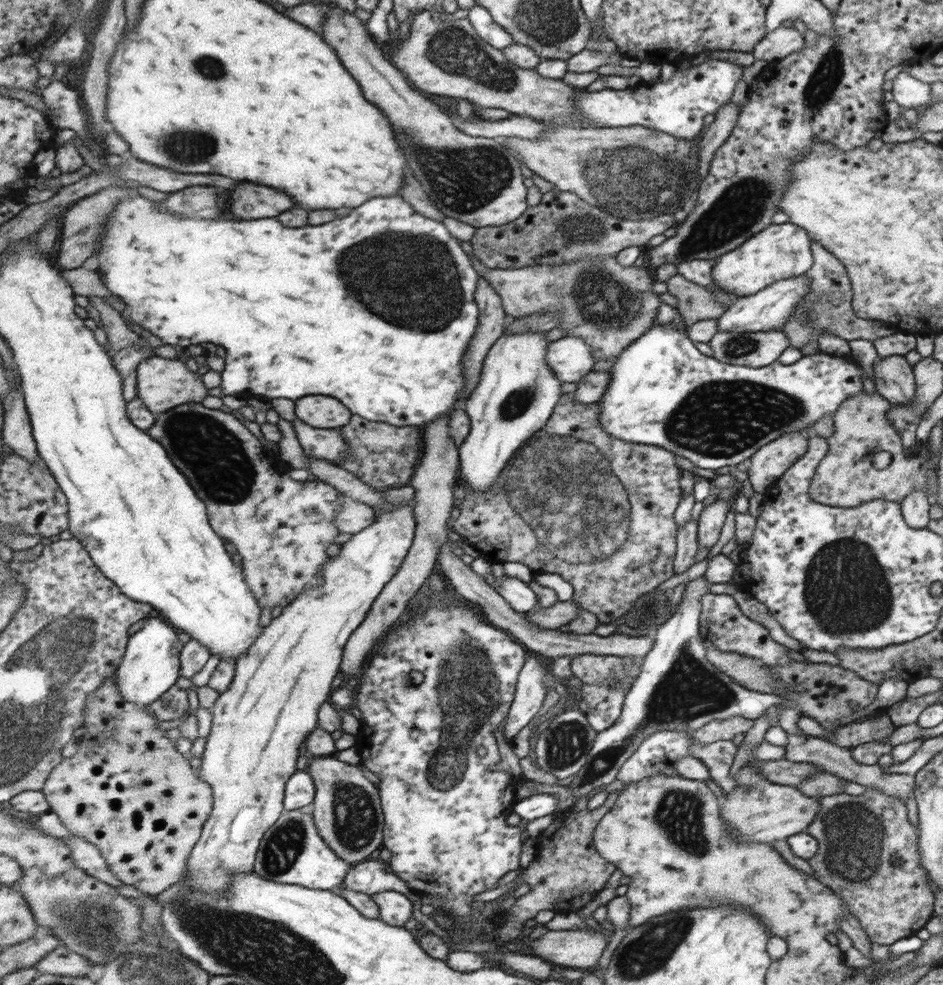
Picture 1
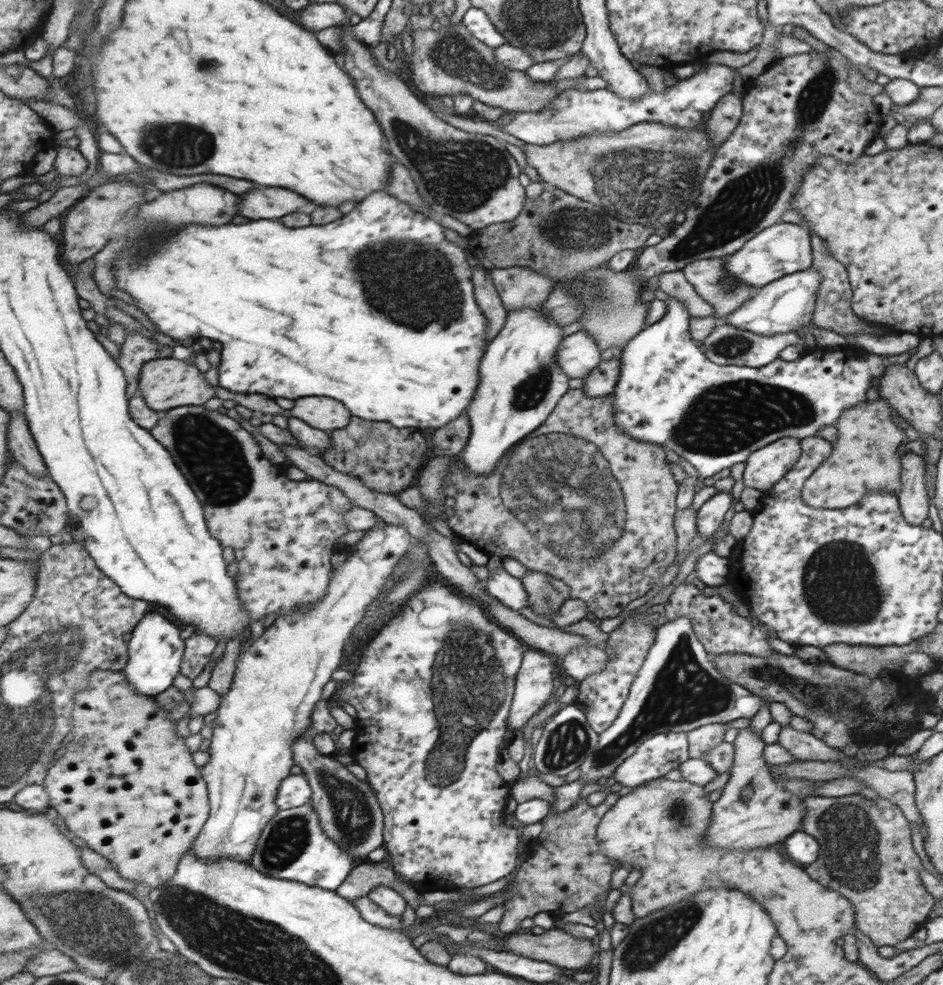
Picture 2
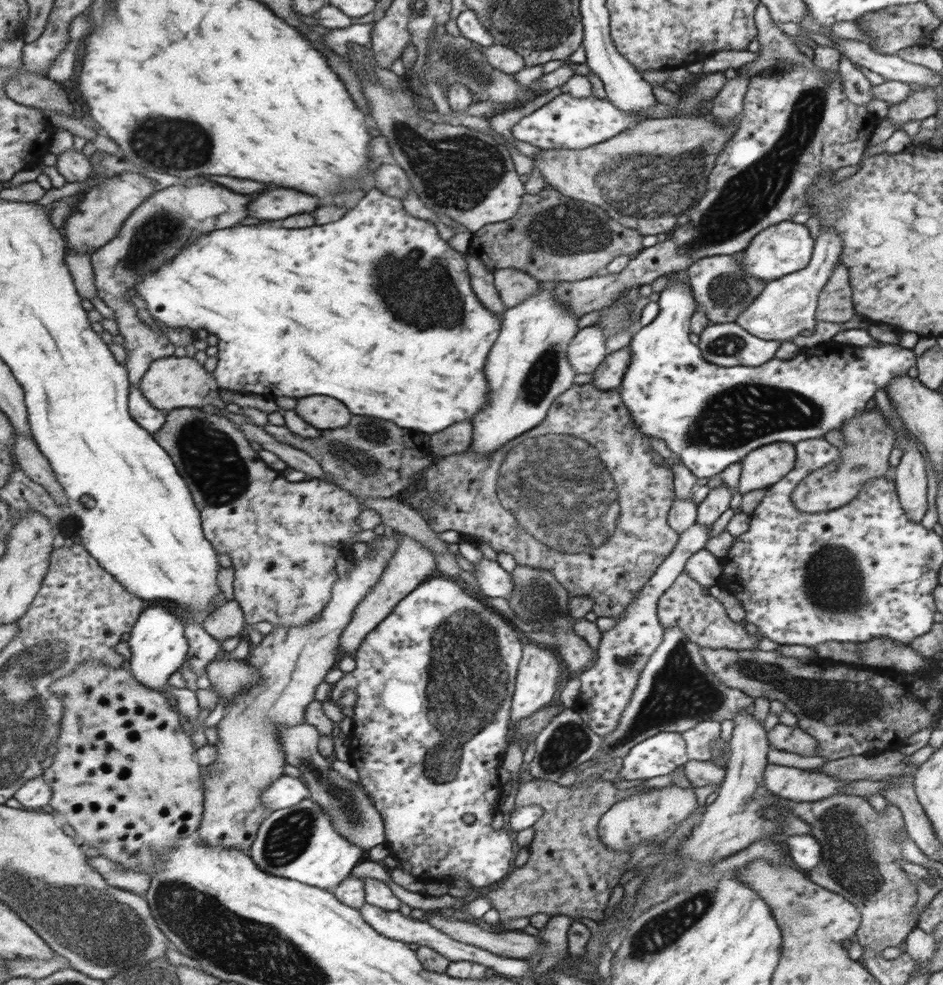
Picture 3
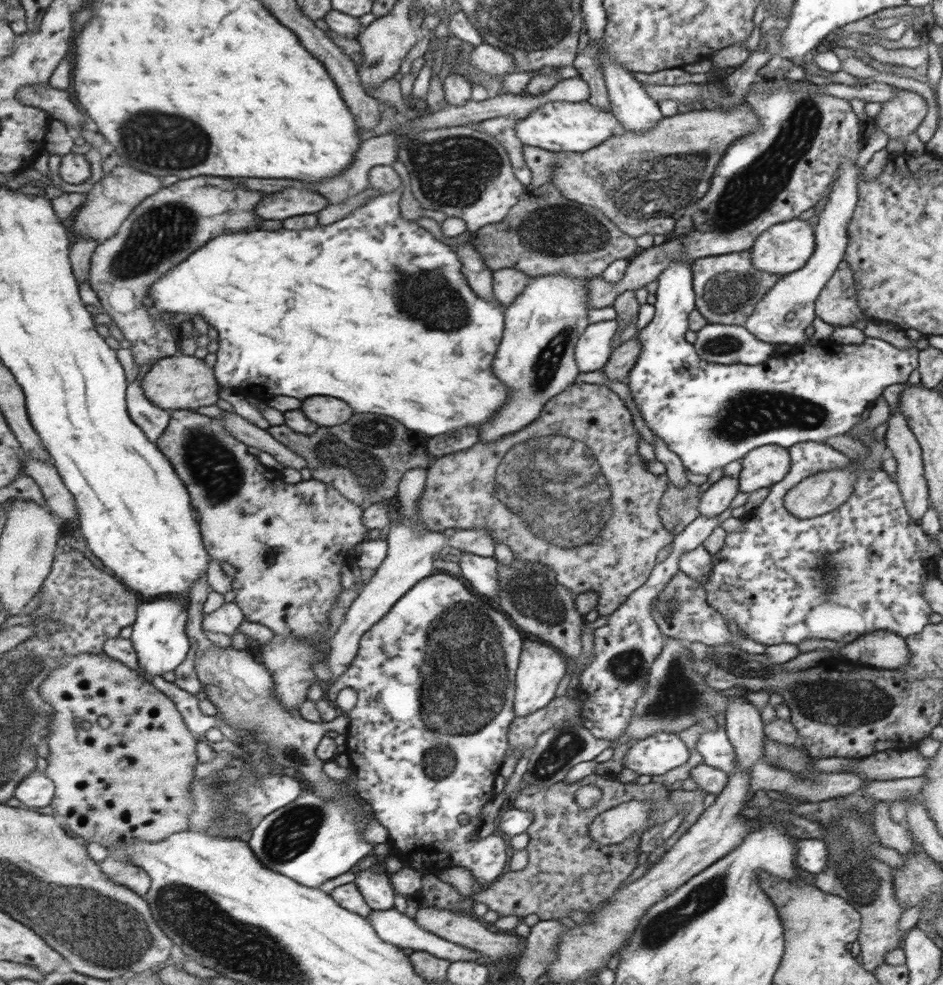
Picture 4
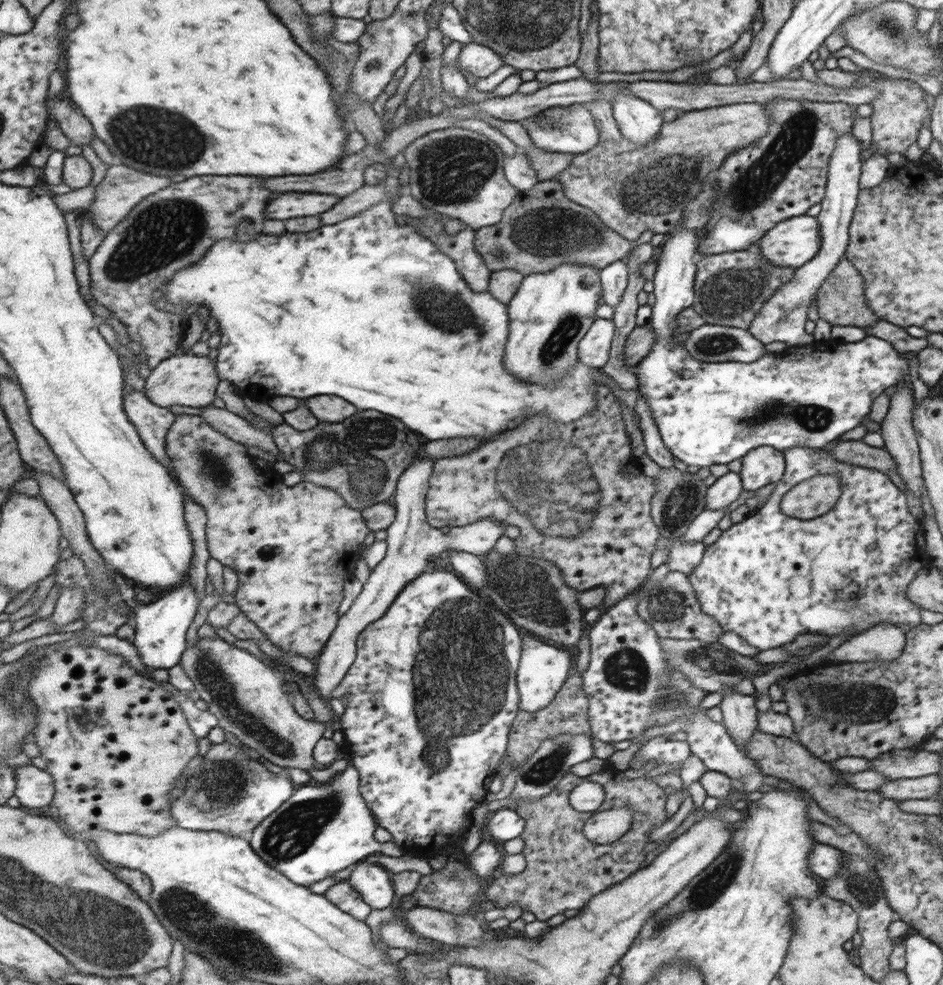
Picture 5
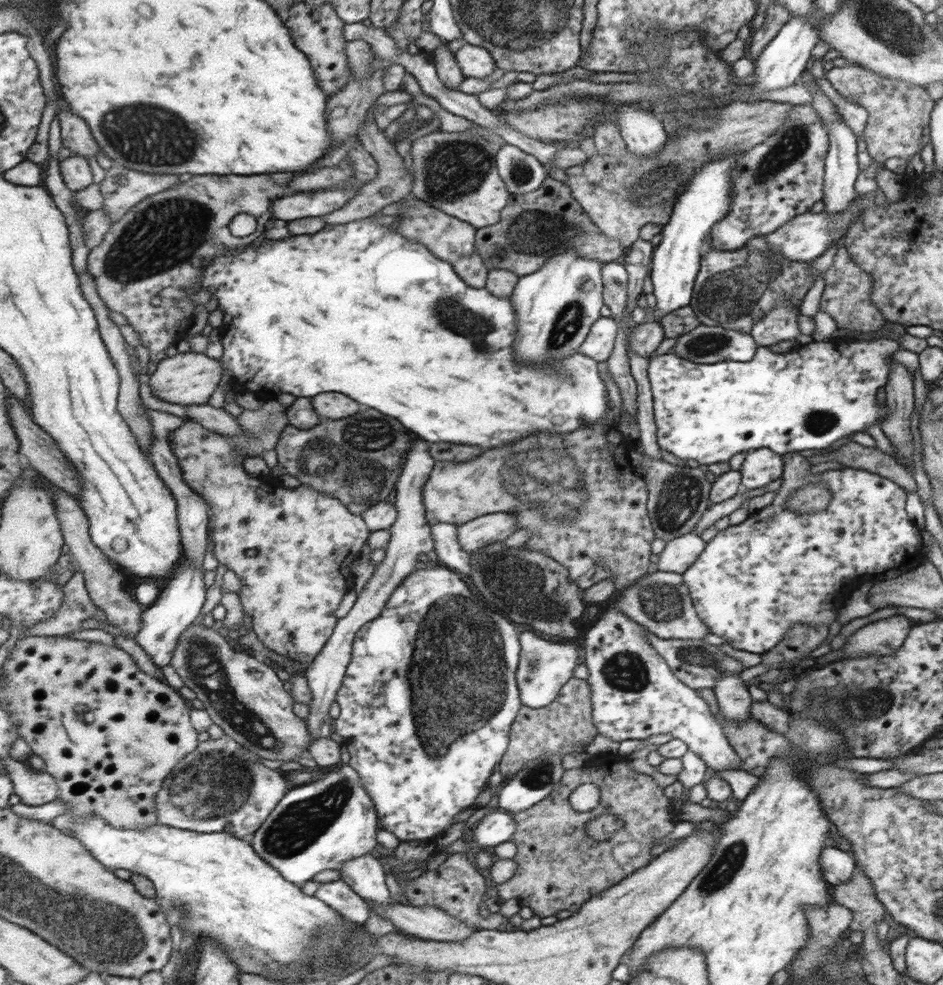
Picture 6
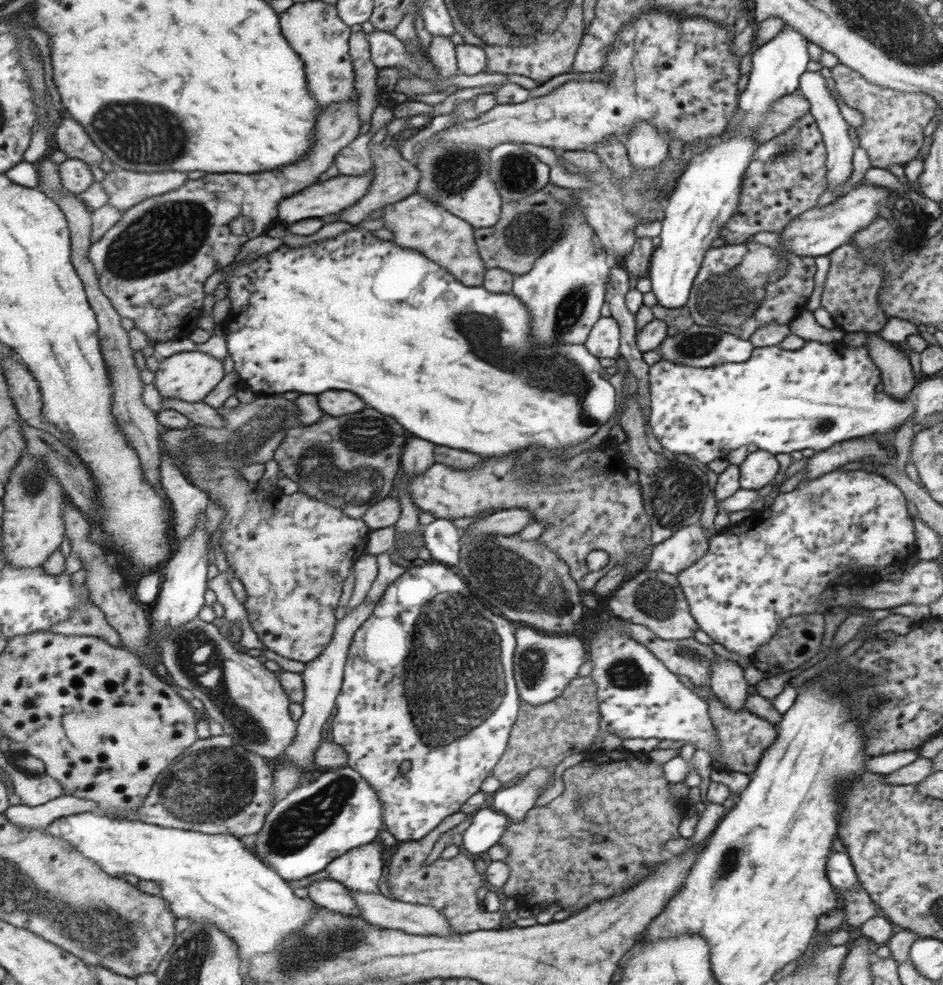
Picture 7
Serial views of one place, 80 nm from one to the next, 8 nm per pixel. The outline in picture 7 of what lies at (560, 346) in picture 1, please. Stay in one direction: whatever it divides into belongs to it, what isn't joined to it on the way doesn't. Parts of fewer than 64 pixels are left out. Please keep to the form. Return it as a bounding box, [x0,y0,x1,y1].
[582,317,621,358]

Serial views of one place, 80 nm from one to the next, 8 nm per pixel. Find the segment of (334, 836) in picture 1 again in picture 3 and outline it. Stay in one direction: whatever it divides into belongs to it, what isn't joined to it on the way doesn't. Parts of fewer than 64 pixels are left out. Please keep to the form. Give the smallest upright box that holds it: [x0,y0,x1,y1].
[279,722,384,852]

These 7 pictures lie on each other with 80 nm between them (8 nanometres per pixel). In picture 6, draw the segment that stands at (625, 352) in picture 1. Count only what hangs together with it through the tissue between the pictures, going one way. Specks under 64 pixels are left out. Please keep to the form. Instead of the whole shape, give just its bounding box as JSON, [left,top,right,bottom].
[647,154,903,465]

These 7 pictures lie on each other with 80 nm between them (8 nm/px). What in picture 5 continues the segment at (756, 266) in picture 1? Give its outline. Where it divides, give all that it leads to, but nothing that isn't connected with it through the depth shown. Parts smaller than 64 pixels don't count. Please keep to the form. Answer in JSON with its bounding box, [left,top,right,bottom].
[756,215,821,270]

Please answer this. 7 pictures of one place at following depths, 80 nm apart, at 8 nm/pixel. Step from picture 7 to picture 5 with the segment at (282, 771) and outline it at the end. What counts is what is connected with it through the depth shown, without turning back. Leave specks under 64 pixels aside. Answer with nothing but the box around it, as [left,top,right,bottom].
[312,456,504,702]

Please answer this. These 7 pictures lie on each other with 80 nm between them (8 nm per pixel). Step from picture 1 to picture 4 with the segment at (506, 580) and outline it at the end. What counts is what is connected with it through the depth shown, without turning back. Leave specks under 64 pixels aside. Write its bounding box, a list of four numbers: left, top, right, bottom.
[459,552,498,597]

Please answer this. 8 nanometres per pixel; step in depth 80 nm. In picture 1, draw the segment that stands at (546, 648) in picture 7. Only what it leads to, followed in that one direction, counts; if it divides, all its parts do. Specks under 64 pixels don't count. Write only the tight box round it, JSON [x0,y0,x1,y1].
[504,655,545,746]

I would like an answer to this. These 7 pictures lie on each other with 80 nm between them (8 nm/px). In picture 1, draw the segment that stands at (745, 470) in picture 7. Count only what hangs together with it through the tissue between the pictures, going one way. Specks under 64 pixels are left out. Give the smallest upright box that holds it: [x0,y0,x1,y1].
[747,427,814,493]

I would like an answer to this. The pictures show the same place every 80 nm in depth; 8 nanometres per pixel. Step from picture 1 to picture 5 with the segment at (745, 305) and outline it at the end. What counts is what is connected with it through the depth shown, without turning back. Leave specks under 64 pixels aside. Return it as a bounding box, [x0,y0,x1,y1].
[749,135,860,346]

